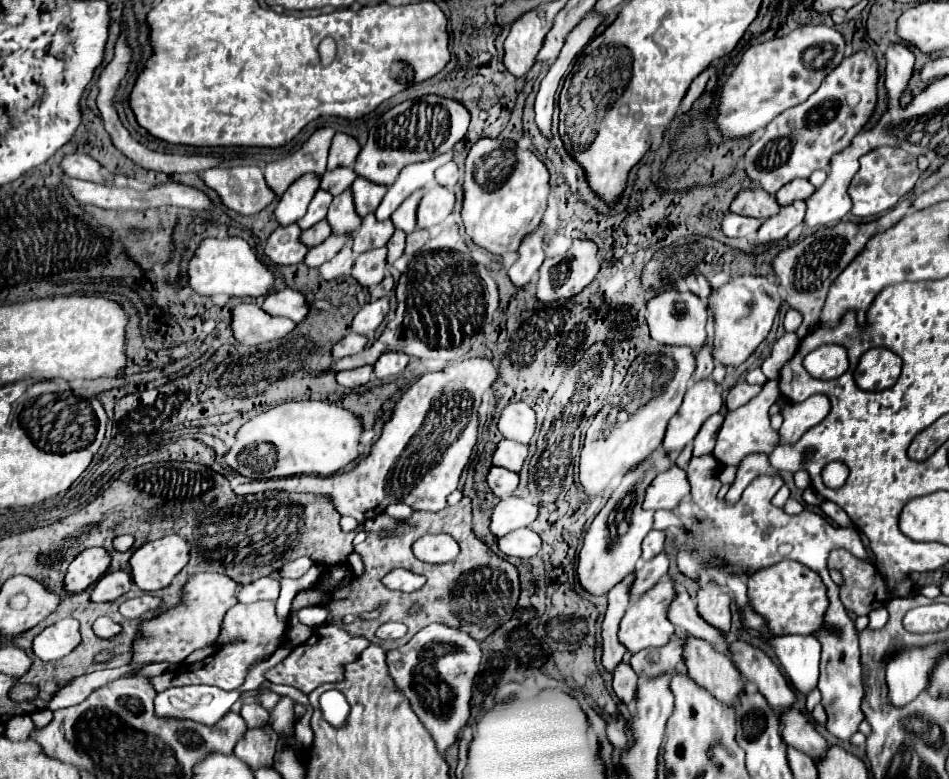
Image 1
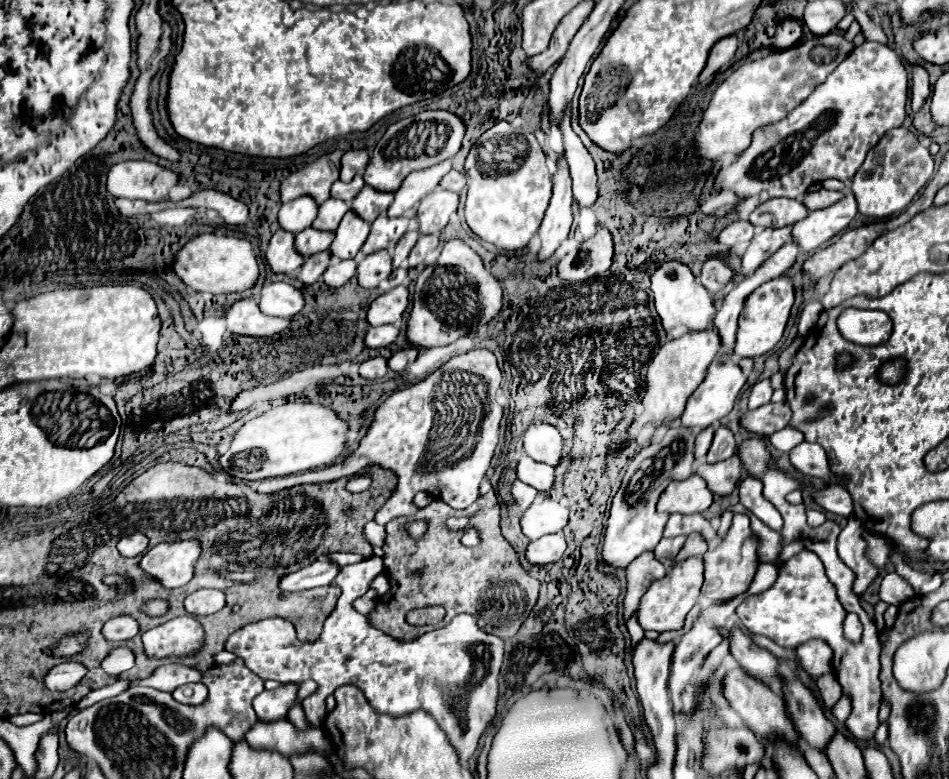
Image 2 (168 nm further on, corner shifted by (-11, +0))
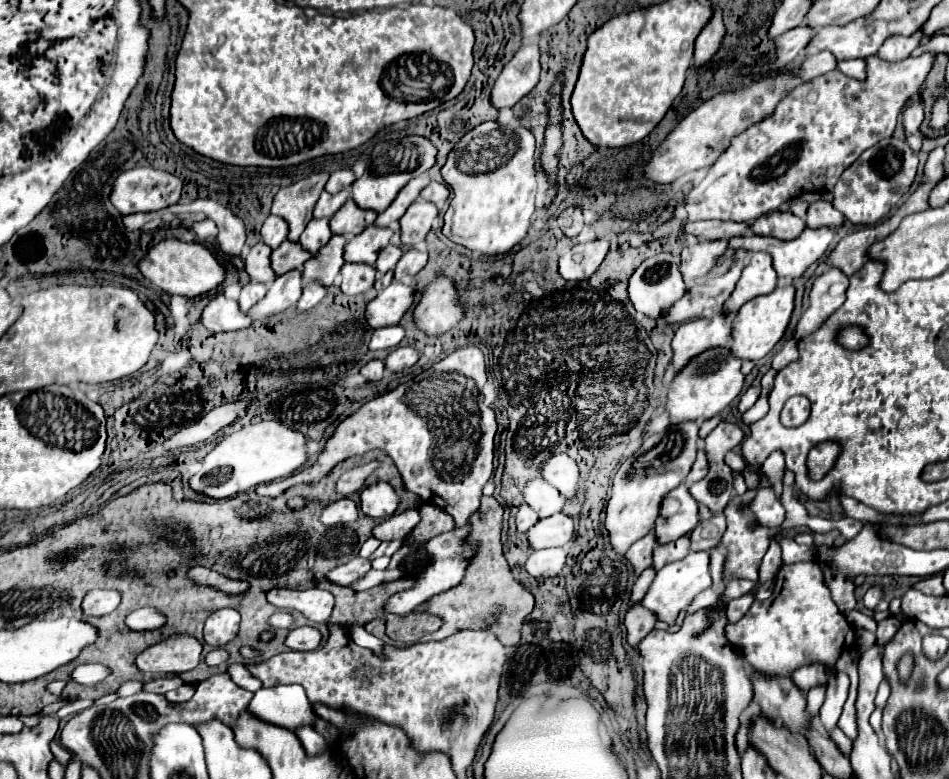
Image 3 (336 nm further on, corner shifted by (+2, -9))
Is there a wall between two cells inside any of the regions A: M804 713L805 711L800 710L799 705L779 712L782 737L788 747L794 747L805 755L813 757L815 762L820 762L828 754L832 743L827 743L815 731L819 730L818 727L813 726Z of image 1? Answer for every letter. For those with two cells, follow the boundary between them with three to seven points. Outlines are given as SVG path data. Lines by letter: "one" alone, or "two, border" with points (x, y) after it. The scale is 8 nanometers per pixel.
A: one

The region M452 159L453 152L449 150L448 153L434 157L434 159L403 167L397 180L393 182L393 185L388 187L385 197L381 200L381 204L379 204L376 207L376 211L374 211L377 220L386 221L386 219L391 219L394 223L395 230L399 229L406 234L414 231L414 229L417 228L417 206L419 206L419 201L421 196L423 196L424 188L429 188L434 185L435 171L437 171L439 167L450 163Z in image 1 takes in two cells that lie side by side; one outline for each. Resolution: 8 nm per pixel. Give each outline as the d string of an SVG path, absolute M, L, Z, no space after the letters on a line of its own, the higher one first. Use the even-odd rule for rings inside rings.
M449 150L444 155L434 157L428 161L422 161L403 167L397 180L388 187L381 204L374 211L377 220L386 221L390 219L397 207L417 190L424 190L434 185L434 173L439 167L450 163L453 159L453 152Z
M417 190L412 195L409 195L397 210L391 215L391 220L394 223L395 230L399 229L404 233L409 234L417 228L416 212L417 206L424 190Z

